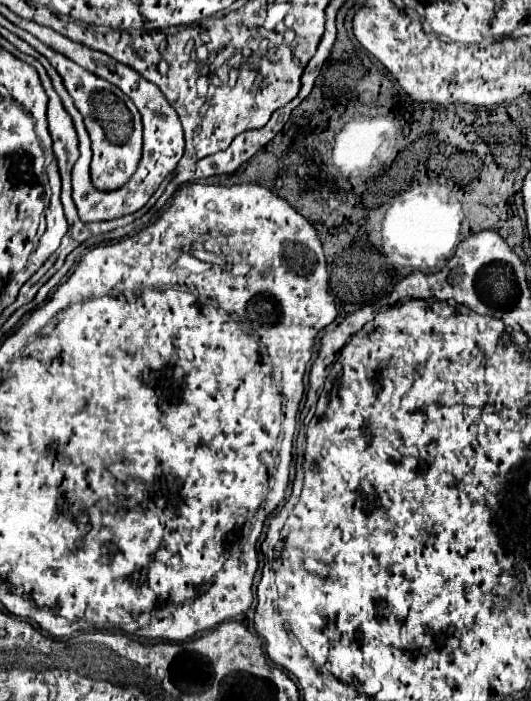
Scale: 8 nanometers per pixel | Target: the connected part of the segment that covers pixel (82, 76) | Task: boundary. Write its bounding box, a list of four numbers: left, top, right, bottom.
[67,66,143,190]

